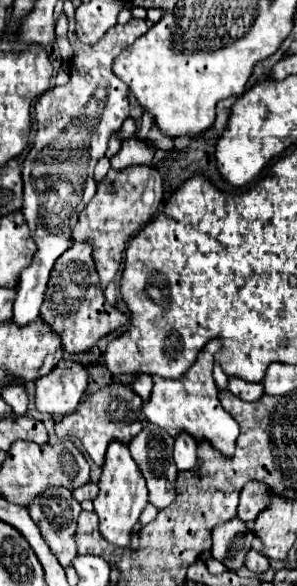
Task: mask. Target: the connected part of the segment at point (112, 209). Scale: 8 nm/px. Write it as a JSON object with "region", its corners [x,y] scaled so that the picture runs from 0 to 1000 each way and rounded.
{"region":[[[512,280],[438,283],[418,290],[370,287],[357,304],[330,314],[330,328],[283,355],[283,362],[263,369],[263,382],[249,386],[242,403],[256,410],[296,410],[316,420],[310,437],[323,447],[343,491],[357,491],[384,478],[411,451],[424,413],[532,362],[532,352],[545,345],[545,328],[552,324],[545,324],[539,294]]]}

